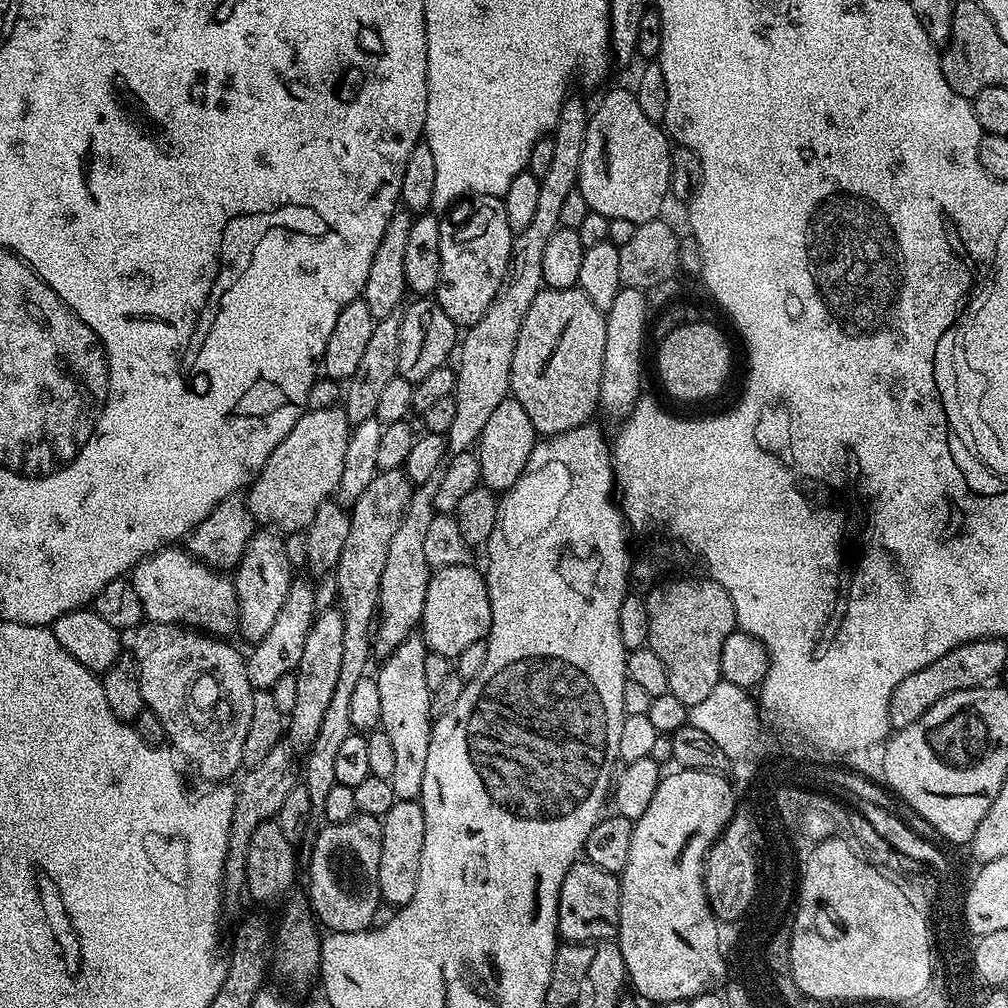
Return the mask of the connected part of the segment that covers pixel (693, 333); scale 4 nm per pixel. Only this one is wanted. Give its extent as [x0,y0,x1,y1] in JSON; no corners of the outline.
[656,322,732,400]

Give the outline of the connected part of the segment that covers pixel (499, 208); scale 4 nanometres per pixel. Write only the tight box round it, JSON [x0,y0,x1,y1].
[434,196,514,329]

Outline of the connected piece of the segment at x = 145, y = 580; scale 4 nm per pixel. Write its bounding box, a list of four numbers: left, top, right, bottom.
[130,546,240,638]

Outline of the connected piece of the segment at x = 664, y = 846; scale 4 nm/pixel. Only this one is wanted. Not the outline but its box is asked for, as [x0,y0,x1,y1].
[618,769,736,1002]

